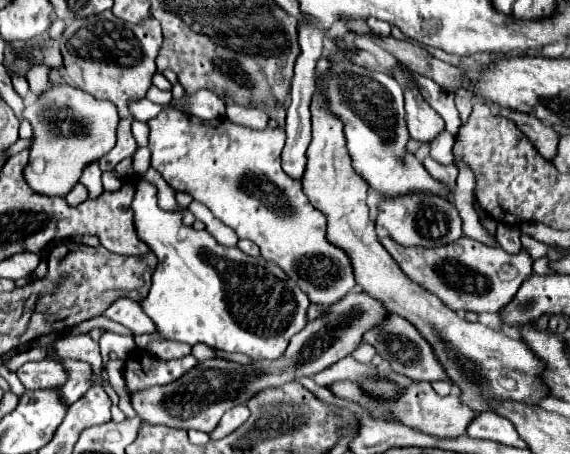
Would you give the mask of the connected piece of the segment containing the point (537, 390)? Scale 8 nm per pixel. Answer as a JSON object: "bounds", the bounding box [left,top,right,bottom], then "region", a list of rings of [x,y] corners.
{"bounds":[301,78,547,412],"region":[[[321,78],[317,80],[317,90],[315,90],[313,102],[311,102],[311,122],[313,122],[313,140],[307,148],[307,168],[305,168],[305,174],[301,180],[303,192],[309,198],[309,202],[327,216],[327,238],[331,240],[331,244],[339,244],[339,248],[351,252],[351,262],[355,268],[357,284],[365,292],[369,292],[371,296],[375,296],[383,304],[387,304],[387,308],[391,312],[395,312],[395,314],[411,320],[411,324],[415,324],[415,328],[421,332],[421,336],[425,336],[425,340],[435,348],[435,354],[439,356],[447,374],[461,388],[461,400],[469,408],[473,408],[477,412],[487,410],[487,398],[497,398],[497,400],[511,398],[517,402],[539,404],[547,396],[545,384],[537,378],[543,372],[541,360],[537,360],[537,356],[523,342],[511,340],[505,334],[491,330],[479,322],[467,322],[465,318],[461,318],[461,314],[447,308],[435,294],[419,288],[417,284],[411,284],[411,280],[407,280],[407,276],[399,270],[399,266],[389,256],[389,252],[381,246],[381,242],[375,234],[375,224],[369,220],[369,208],[365,204],[369,188],[367,188],[365,180],[359,178],[355,174],[355,170],[351,168],[351,158],[349,158],[347,146],[345,146],[347,142],[345,142],[345,134],[343,134],[343,122],[339,120],[339,116],[335,116],[329,110],[329,102],[325,96],[325,80],[321,80]]]}

